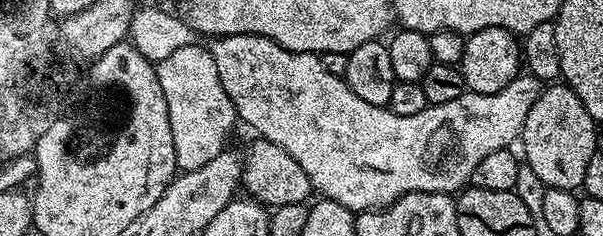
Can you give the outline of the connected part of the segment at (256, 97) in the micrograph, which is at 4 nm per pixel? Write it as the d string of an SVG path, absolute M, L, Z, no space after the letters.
M236 34L235 36L214 38L210 41L209 49L212 52L212 60L215 61L215 66L218 69L220 83L223 84L227 96L231 97L238 119L243 124L245 122L251 126L259 133L256 135L259 135L264 141L275 143L292 156L292 159L303 168L303 172L306 172L309 182L318 195L343 204L355 214L384 209L393 202L397 202L403 195L409 195L411 192L439 192L440 194L452 195L463 190L470 183L475 168L479 166L482 160L491 155L492 152L508 149L518 141L521 130L525 126L525 116L543 89L543 84L537 77L523 72L518 74L510 84L507 84L506 88L501 88L499 92L475 93L466 91L463 96L451 100L450 103L428 105L422 112L417 112L412 116L398 116L392 113L388 107L367 104L367 100L362 100L356 96L351 92L350 86L344 79L323 68L321 57L318 54L291 52L289 49L275 44L273 40L261 37L258 34Z

